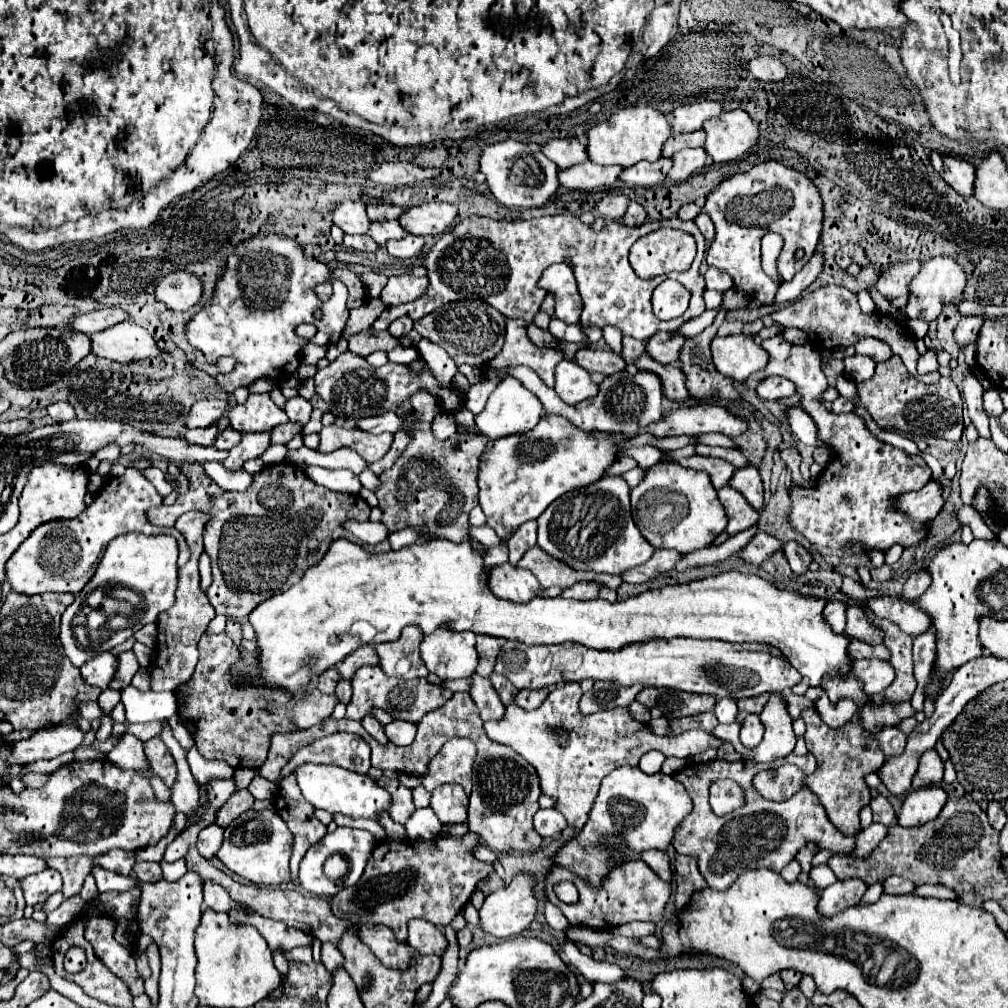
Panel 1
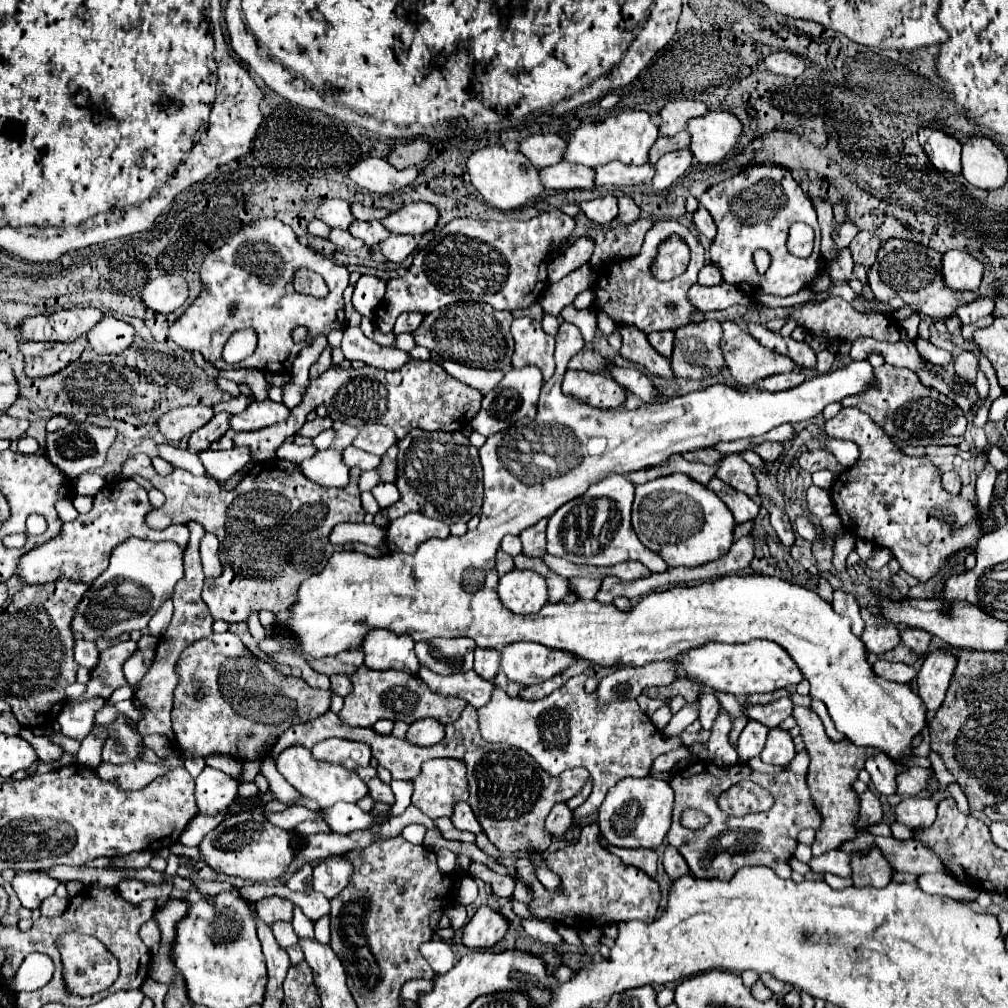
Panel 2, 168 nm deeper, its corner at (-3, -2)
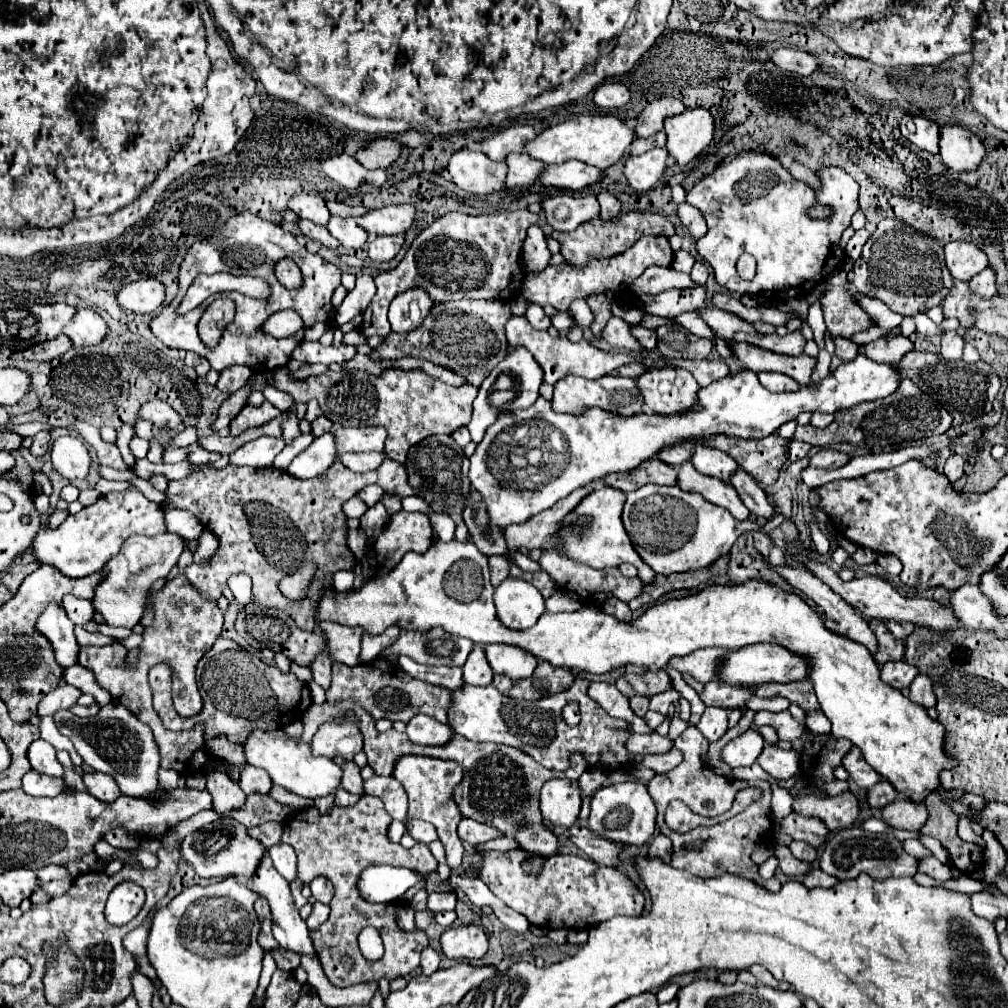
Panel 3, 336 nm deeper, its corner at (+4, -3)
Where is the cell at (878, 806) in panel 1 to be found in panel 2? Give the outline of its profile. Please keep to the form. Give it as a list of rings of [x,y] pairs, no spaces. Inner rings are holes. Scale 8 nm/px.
[[[865,791],[863,795],[859,795],[859,799],[861,799],[861,815],[859,815],[857,827],[863,829],[869,823],[879,823],[883,819],[883,807],[877,795],[873,795],[871,791]]]

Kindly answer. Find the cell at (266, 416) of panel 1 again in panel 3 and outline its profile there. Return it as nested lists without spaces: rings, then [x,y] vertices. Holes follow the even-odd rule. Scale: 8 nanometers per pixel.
[[[266,400],[260,406],[244,406],[240,410],[240,414],[230,422],[230,434],[238,436],[238,434],[242,434],[244,430],[248,430],[252,426],[268,424],[276,416],[280,416],[280,410],[276,406],[272,406],[270,402],[266,402]]]

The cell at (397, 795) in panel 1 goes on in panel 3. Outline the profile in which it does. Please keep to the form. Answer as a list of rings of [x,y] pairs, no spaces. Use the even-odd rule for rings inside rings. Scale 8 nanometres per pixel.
[[[334,758],[334,762],[342,768],[342,780],[340,780],[340,788],[344,788],[346,792],[358,794],[362,796],[362,776],[360,776],[360,768],[354,762],[346,762],[344,758]]]

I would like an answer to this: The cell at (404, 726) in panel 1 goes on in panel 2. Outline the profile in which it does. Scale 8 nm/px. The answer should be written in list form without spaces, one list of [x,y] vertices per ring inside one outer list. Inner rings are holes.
[[[421,719],[417,723],[411,723],[409,725],[409,731],[405,735],[405,739],[411,743],[411,745],[417,745],[417,747],[429,747],[429,745],[435,745],[439,743],[441,739],[445,737],[445,729],[439,721],[435,719]]]

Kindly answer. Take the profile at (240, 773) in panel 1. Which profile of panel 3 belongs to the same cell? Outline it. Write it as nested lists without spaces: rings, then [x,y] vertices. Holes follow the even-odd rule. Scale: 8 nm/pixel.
[[[244,766],[242,776],[240,776],[240,788],[244,790],[244,794],[252,794],[252,792],[268,794],[272,788],[272,782],[264,770],[254,768],[254,766]]]

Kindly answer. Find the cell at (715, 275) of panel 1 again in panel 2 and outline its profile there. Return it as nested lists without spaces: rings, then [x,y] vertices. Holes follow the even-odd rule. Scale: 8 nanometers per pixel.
[[[705,265],[699,271],[699,285],[721,285],[721,281],[723,281],[723,275],[713,265]]]

